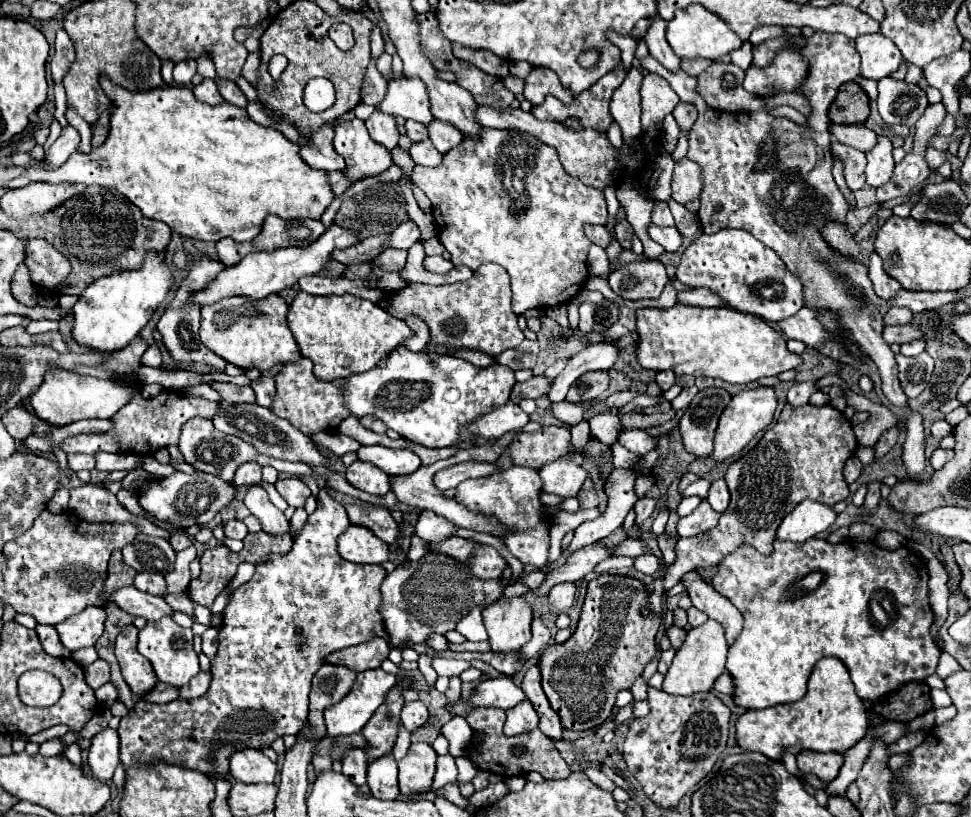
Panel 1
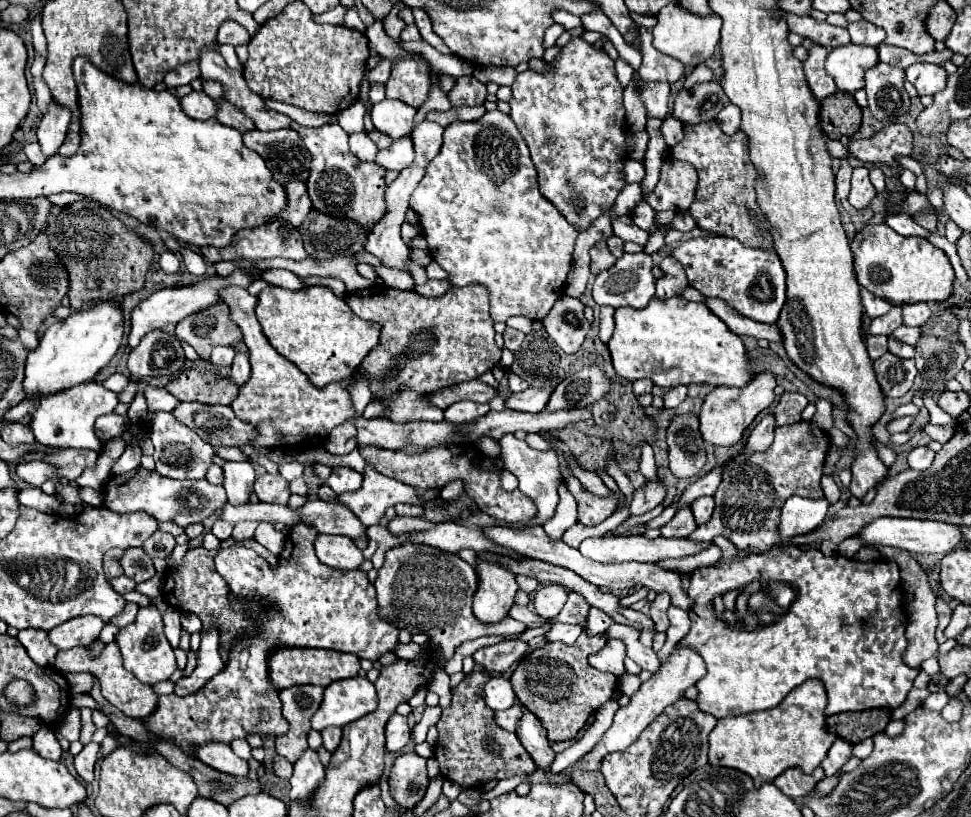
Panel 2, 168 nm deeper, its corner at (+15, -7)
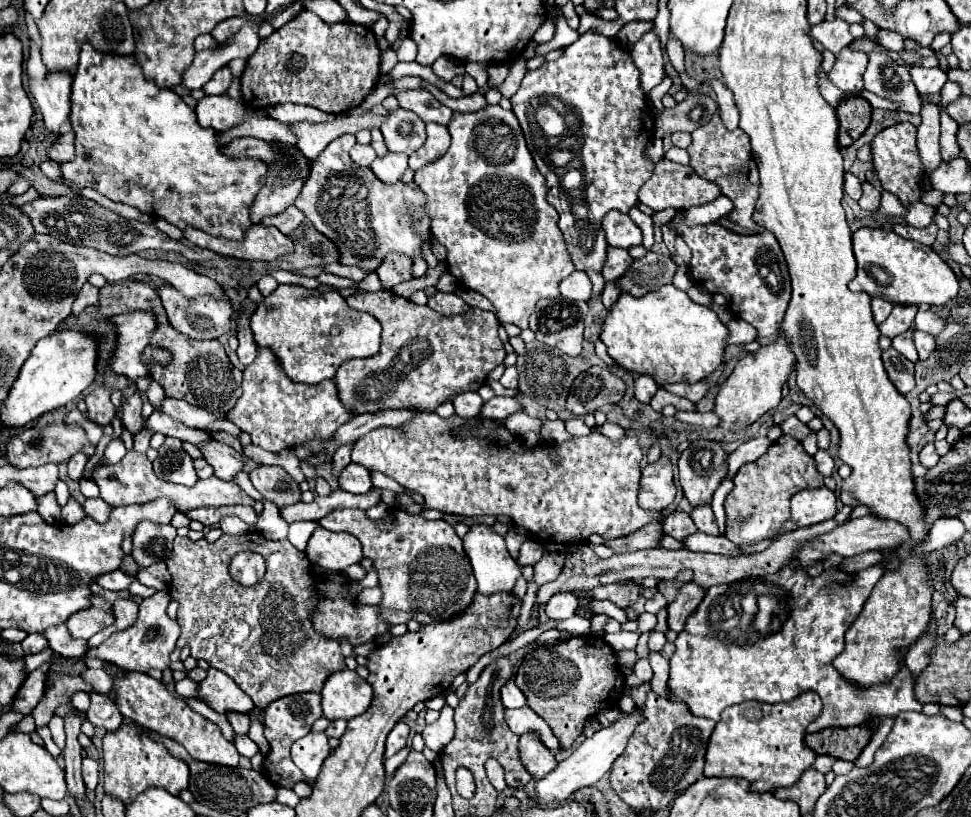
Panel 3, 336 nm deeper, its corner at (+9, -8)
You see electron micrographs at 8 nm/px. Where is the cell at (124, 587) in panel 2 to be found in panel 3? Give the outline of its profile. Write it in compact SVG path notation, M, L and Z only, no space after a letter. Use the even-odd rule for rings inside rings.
M117 569L117 571L111 571L111 573L107 573L107 575L101 575L99 579L95 579L95 583L97 583L99 587L103 587L103 589L113 589L113 591L127 589L131 581L133 581L133 577L125 575L125 573L119 571L119 569Z

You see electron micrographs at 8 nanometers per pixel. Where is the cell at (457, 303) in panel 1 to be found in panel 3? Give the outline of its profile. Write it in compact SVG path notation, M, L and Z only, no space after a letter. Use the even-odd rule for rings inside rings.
M375 291L351 295L347 299L349 307L357 311L371 313L383 327L381 349L375 357L367 359L349 359L339 367L335 375L335 385L339 387L339 399L353 415L375 413L383 409L413 409L413 411L435 411L441 403L453 399L463 391L477 391L487 375L503 363L505 349L497 337L499 321L493 313L481 309L469 309L465 315L441 317L431 311L427 305L415 305L409 299L397 297L393 291Z

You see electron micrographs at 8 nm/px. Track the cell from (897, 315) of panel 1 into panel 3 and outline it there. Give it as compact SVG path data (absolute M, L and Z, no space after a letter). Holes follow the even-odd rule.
M895 305L891 315L879 325L879 331L885 337L895 337L913 325L915 313L917 313L915 305Z

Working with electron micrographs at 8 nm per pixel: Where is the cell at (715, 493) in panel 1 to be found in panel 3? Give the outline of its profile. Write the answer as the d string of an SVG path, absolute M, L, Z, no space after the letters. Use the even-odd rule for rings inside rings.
M711 505L693 509L693 511L691 511L691 519L693 519L693 523L697 525L699 531L703 531L703 533L707 533L707 535L719 535L719 527L717 527L717 523L715 523L715 515L713 515Z

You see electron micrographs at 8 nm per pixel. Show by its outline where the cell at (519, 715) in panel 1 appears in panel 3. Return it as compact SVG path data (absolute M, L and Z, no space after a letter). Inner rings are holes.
M525 705L519 709L505 709L505 721L513 733L517 733L517 735L535 733L535 735L539 735L541 741L547 741L547 749L551 753L559 751L559 741L555 739L553 731L531 707Z

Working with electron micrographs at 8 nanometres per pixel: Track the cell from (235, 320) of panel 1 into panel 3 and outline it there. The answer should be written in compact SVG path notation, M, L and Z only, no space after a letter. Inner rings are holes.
M163 285L157 289L163 307L167 311L169 323L179 331L193 339L219 339L223 333L231 331L231 303L227 299L211 299L211 297L195 297L187 299L185 295L179 295L175 287Z

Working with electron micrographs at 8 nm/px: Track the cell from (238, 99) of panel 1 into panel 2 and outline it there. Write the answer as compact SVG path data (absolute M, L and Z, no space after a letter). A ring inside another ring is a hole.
M217 100L217 120L227 124L227 126L233 126L241 132L247 132L247 130L253 130L255 124L253 120L249 120L247 116L241 114L241 110L237 110L233 104L229 104L227 100Z

